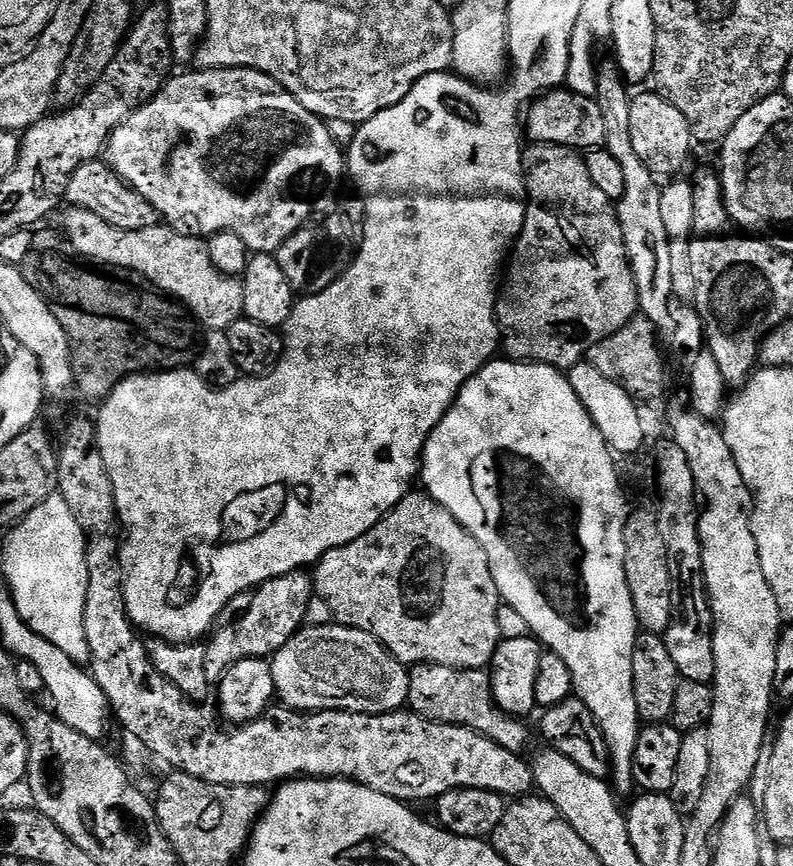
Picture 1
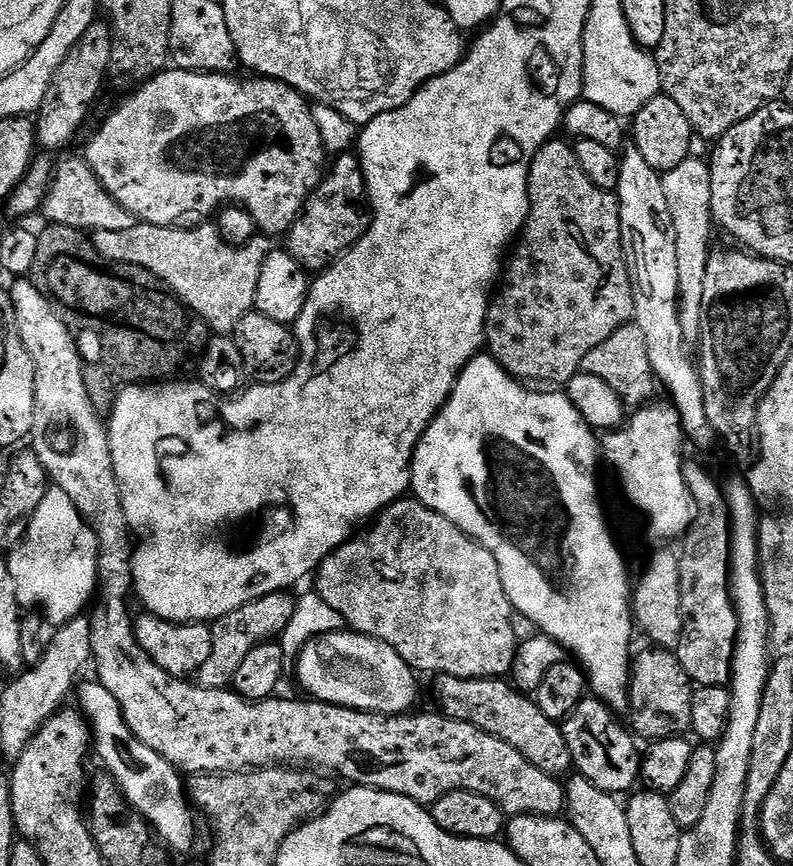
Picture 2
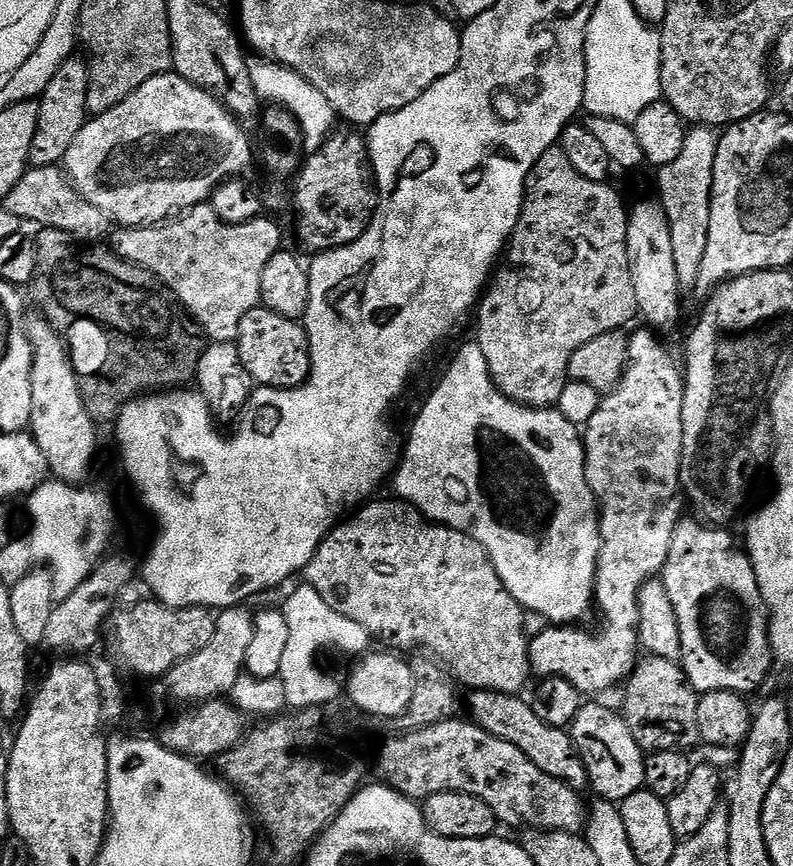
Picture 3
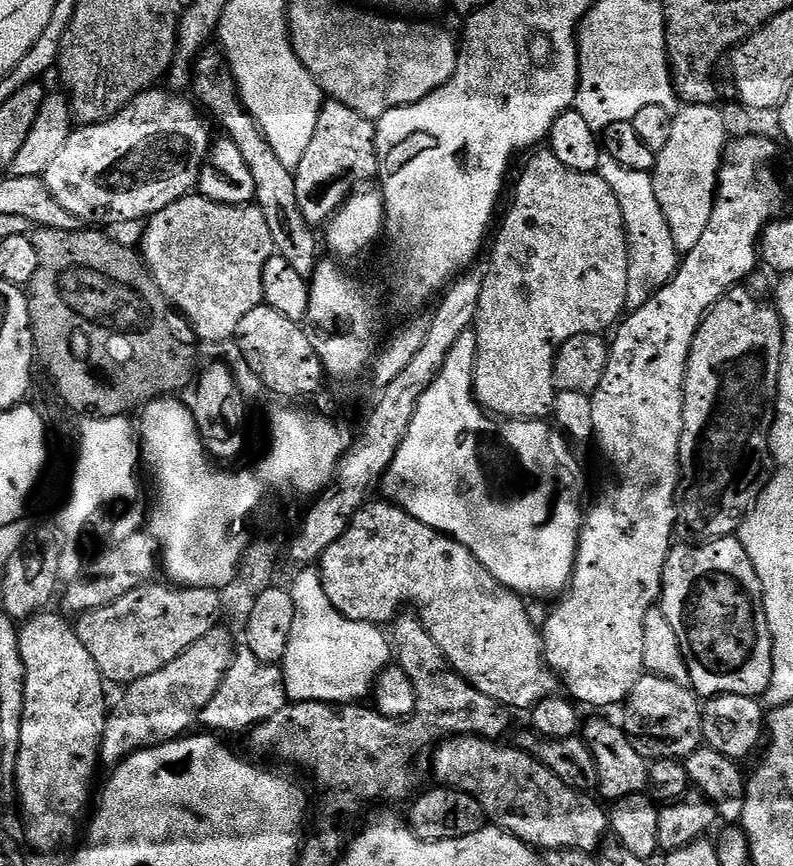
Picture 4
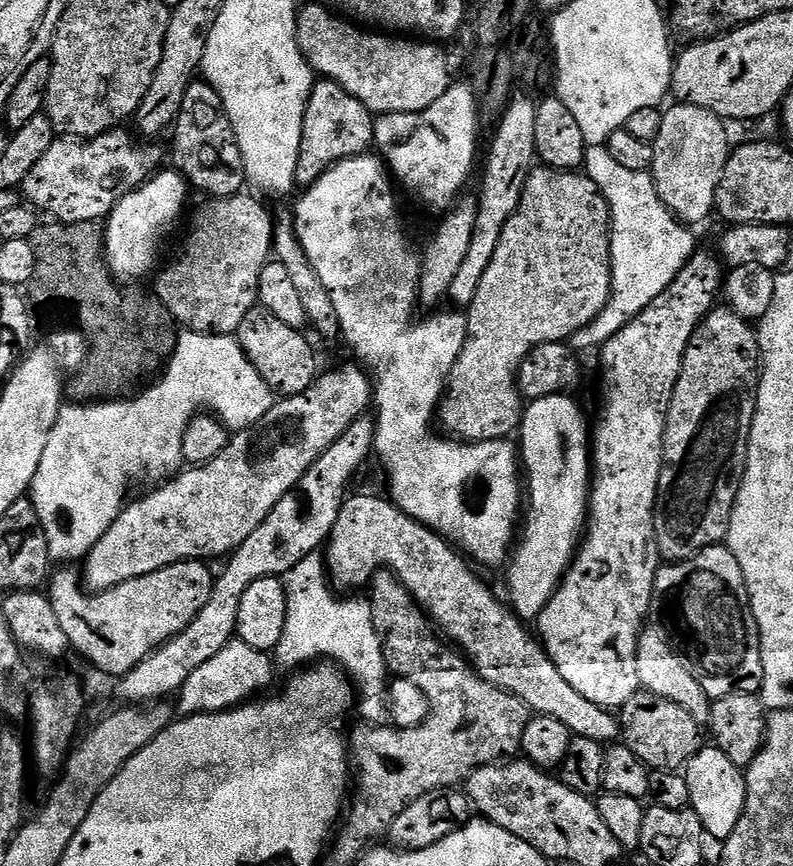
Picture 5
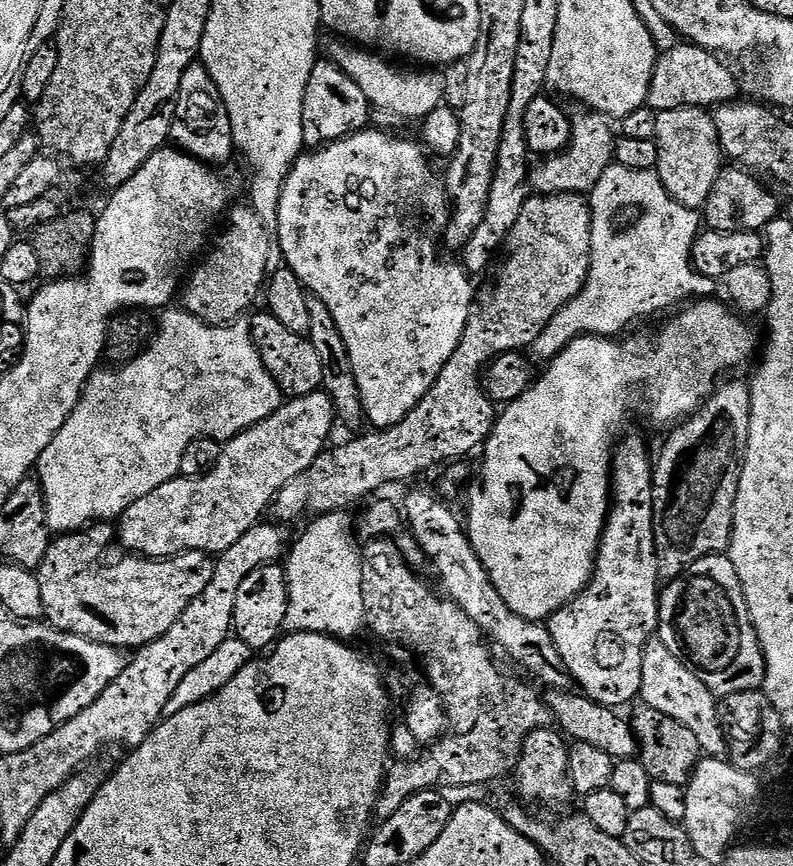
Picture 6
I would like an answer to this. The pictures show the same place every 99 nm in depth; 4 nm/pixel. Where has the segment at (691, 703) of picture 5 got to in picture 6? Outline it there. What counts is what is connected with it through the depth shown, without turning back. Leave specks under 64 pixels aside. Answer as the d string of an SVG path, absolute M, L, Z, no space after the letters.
M659 638L648 641L642 660L642 686L639 699L645 700L654 712L669 716L697 735L701 749L709 757L720 758L728 752L726 729L722 723L722 708L699 675L679 655L675 656Z

